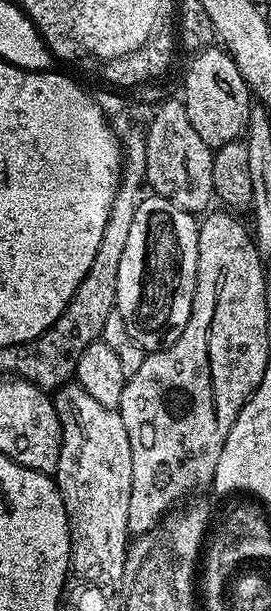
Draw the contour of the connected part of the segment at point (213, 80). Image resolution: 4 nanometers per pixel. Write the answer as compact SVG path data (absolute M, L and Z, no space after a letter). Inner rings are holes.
M212 46L203 48L194 55L189 69L185 72L185 96L183 103L191 126L195 126L199 138L216 150L232 140L241 140L249 121L251 93L245 85L239 66L235 66L224 47Z

